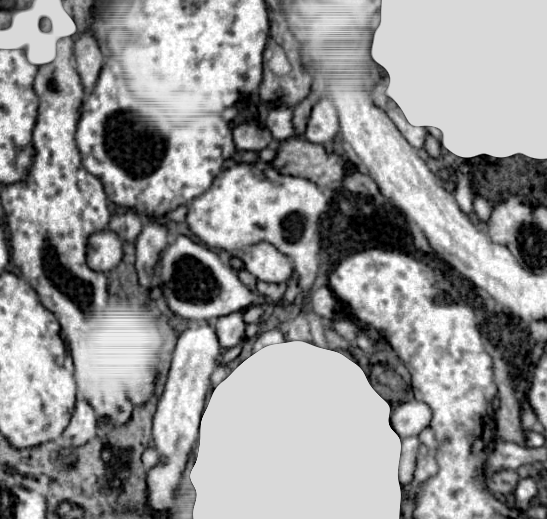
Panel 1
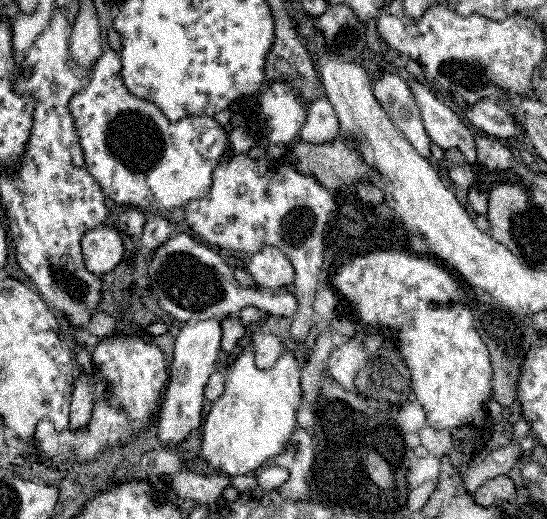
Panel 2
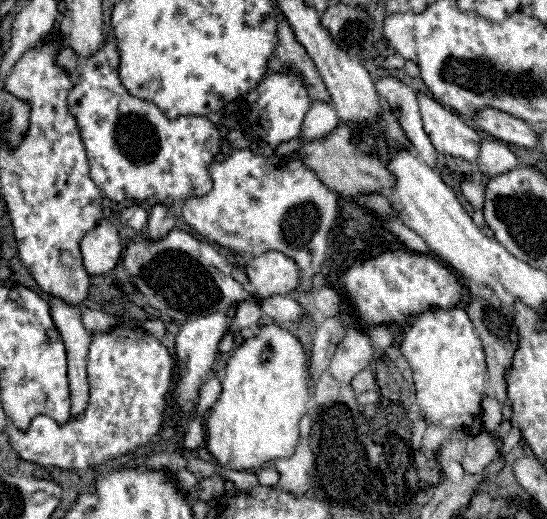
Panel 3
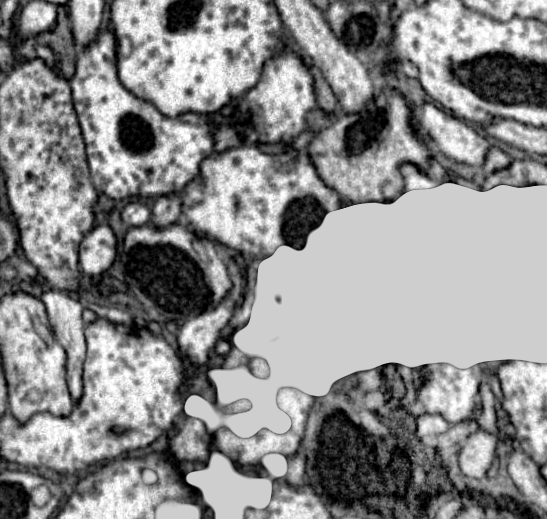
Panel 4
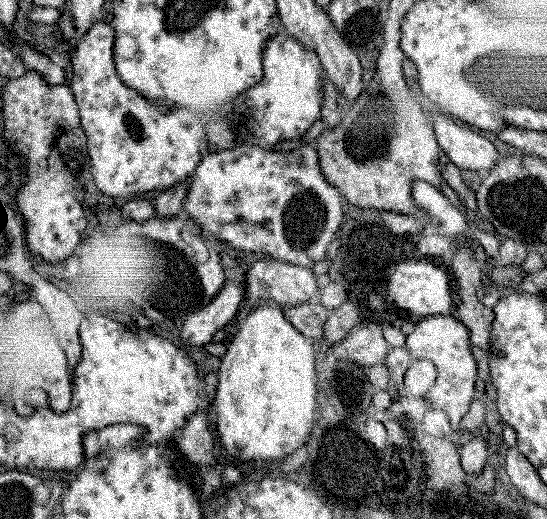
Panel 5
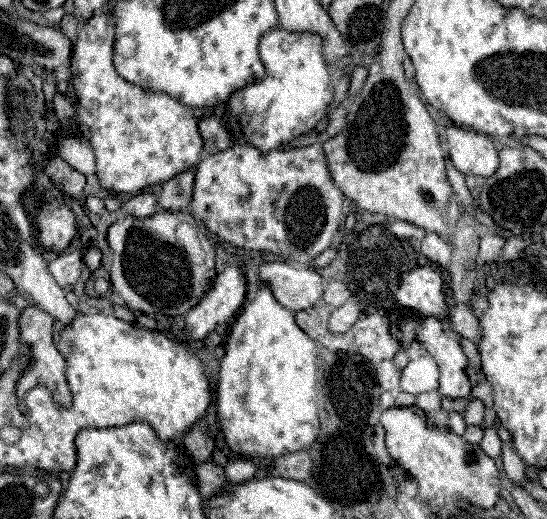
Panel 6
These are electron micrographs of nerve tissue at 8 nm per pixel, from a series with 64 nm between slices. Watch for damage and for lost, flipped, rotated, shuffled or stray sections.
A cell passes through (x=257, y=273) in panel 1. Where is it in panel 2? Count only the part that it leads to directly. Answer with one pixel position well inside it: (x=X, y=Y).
(x=272, y=271)

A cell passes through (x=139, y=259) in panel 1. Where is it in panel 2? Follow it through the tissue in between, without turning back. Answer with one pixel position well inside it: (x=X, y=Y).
(x=158, y=229)

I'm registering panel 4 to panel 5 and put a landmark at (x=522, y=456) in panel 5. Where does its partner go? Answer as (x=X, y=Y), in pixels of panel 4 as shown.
(x=522, y=456)

